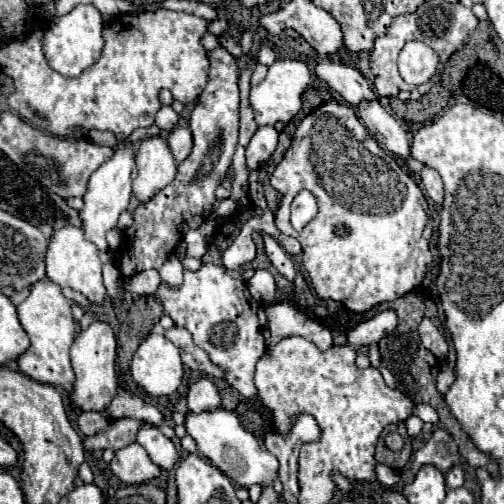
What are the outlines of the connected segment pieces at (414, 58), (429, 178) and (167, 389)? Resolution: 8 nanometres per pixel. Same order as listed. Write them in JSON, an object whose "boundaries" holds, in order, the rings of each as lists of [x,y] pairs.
{"boundaries":[[[[408,42],[398,58],[400,76],[414,86],[430,82],[432,76],[436,74],[436,66],[438,66],[436,52],[422,42]]],[[[424,166],[422,174],[420,174],[420,180],[428,192],[428,196],[436,202],[436,204],[442,204],[442,198],[444,198],[444,188],[442,188],[442,178],[436,170],[432,170],[430,166]]],[[[148,334],[134,352],[130,376],[152,396],[168,396],[176,392],[184,376],[178,348],[162,334]]]]}

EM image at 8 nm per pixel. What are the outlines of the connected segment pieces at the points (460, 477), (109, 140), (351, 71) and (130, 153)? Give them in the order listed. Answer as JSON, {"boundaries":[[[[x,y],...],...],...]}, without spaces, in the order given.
{"boundaries":[[[[454,466],[448,474],[446,474],[446,486],[450,488],[450,490],[454,490],[454,488],[460,488],[464,484],[464,470],[460,468],[460,466]]],[[[90,130],[90,132],[88,132],[88,138],[94,140],[96,144],[110,146],[110,148],[116,148],[116,144],[118,144],[116,136],[114,136],[112,132],[108,132],[108,130]]],[[[318,62],[314,74],[352,106],[358,106],[362,98],[378,98],[368,80],[352,66],[340,62]]],[[[122,142],[118,144],[118,148],[114,150],[114,156],[104,162],[104,166],[100,166],[88,182],[88,192],[84,194],[84,208],[80,210],[80,218],[84,222],[84,232],[86,238],[90,242],[94,242],[98,246],[98,250],[106,252],[108,250],[108,242],[106,242],[106,232],[116,228],[118,216],[128,208],[130,196],[132,196],[132,180],[136,178],[138,170],[136,170],[136,152],[134,146],[130,142]]]]}

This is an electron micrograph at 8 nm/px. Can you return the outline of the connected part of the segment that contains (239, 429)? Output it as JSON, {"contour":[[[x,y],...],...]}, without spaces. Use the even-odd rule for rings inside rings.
{"contour":[[[216,408],[216,410],[204,410],[200,414],[188,412],[186,414],[186,430],[188,434],[196,440],[198,450],[202,452],[204,458],[208,458],[214,466],[218,466],[234,484],[240,484],[244,488],[252,484],[274,484],[274,490],[280,492],[280,482],[278,478],[278,460],[266,452],[266,448],[260,446],[260,442],[250,434],[242,424],[236,412],[226,410],[226,408]]]}

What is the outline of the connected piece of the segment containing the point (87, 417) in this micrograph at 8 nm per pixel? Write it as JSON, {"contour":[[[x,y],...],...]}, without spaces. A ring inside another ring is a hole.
{"contour":[[[80,412],[76,420],[78,420],[78,428],[84,436],[90,436],[90,434],[104,430],[108,424],[108,420],[102,418],[98,412]]]}

